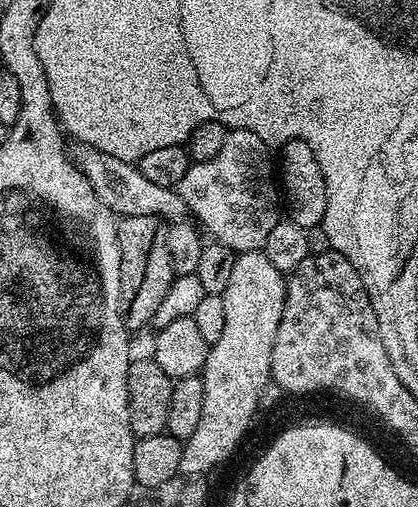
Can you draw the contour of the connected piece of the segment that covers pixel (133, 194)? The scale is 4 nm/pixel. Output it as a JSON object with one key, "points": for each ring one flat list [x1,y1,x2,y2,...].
{"points":[[89,148,82,160,79,160,81,172,91,182,91,190,103,202,103,206,113,213,114,217,155,216,161,222,181,222,186,219,187,209,183,198,172,188,155,186,155,182,147,182,141,171,132,163,115,158,98,148]]}

